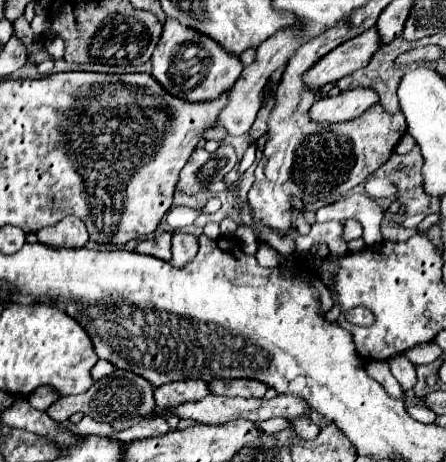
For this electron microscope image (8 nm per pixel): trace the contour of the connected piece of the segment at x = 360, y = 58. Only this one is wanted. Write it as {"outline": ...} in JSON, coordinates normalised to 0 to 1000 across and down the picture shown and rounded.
{"outline":[[[834,56],[834,65],[821,65],[816,74],[771,91],[771,100],[735,113],[717,134],[709,134],[709,143],[700,143],[700,152],[691,152],[691,160],[682,160],[682,177],[695,190],[722,190],[735,177],[753,177],[767,165],[816,147],[848,104],[852,78]]]}

